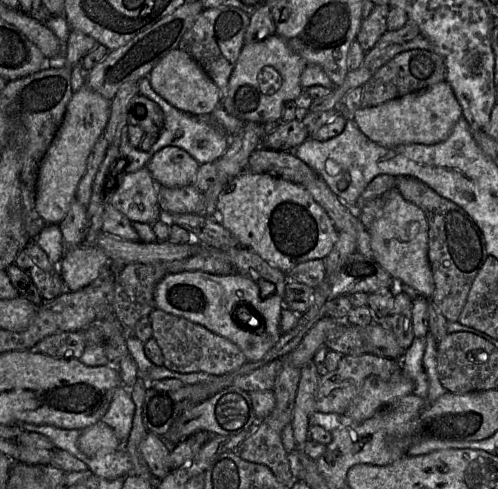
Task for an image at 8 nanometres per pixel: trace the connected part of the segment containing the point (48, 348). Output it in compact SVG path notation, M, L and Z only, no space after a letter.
M79 331L48 336L36 344L36 350L54 358L79 359L86 348L86 340Z

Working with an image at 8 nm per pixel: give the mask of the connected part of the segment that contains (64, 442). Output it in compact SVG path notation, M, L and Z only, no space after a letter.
M23 424L23 429L39 433L52 441L57 449L62 449L83 461L89 467L90 456L84 454L78 447L78 438L82 430L62 429L51 425Z

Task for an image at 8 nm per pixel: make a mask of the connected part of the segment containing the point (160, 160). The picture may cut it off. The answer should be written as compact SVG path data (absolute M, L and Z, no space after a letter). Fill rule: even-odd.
M166 146L155 153L146 167L162 187L193 185L199 163L185 150Z

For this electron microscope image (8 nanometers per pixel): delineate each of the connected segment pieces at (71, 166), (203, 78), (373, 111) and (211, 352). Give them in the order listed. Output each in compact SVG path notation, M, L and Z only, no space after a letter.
M86 83L76 93L73 93L57 133L39 166L35 207L46 224L59 224L76 199L77 187L86 171L89 155L97 140L103 136L109 113L110 101L91 90Z
M183 50L168 53L149 74L152 88L175 108L195 116L210 116L221 103L221 93L198 62Z
M443 81L378 106L359 108L354 112L353 119L371 141L384 147L395 147L404 144L440 143L447 139L462 116L462 108L451 86Z
M154 309L149 318L153 329L152 338L156 340L162 351L163 366L169 370L179 373L202 372L221 376L237 370L248 361L236 344L200 324L159 309Z

